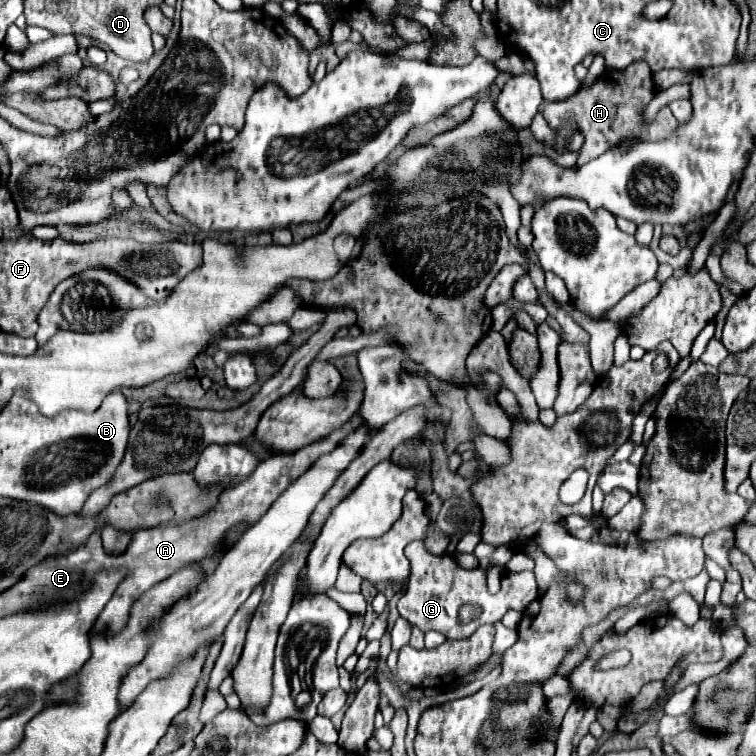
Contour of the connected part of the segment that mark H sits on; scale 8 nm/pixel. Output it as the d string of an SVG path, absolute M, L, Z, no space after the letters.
M634 62L626 70L604 70L590 88L576 92L570 98L570 104L568 104L568 98L562 102L544 102L540 110L546 122L550 124L550 128L562 126L568 116L578 122L580 132L586 136L586 142L580 150L580 158L576 162L576 166L582 166L588 160L604 154L606 152L604 146L612 148L626 138L640 138L640 140L650 140L650 142L668 138L670 130L674 130L674 126L680 126L678 120L670 114L670 110L660 110L654 122L646 126L642 124L642 110L654 98L654 94L656 94L656 88L654 88L650 68L644 62Z

